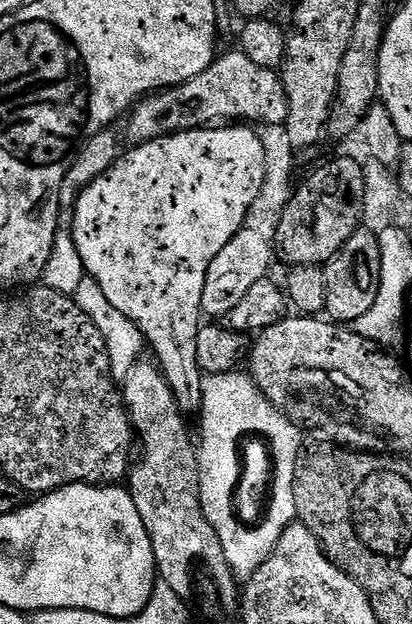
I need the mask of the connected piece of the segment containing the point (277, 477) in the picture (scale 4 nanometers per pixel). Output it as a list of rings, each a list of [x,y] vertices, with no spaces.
[[[243,370],[207,376],[203,382],[203,409],[198,414],[209,416],[207,424],[217,428],[217,436],[219,430],[233,430],[233,434],[241,434],[244,437],[250,432],[256,432],[271,443],[273,495],[266,505],[265,515],[257,526],[233,524],[233,518],[219,518],[215,527],[229,566],[234,570],[236,577],[246,578],[253,575],[271,557],[281,534],[289,525],[296,523],[295,471],[299,465],[301,449],[304,447],[303,440],[299,437],[301,429],[284,412],[279,412],[268,402],[262,390],[255,385],[255,381]]]

